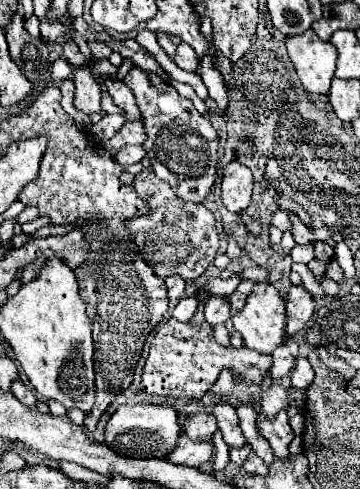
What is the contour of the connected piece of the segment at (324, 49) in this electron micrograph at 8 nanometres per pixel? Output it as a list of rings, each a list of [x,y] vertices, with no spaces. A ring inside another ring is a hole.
[[[307,29],[301,35],[287,37],[285,45],[303,87],[311,93],[327,95],[331,79],[335,75],[335,45],[331,45],[331,41],[319,39],[313,29]]]

